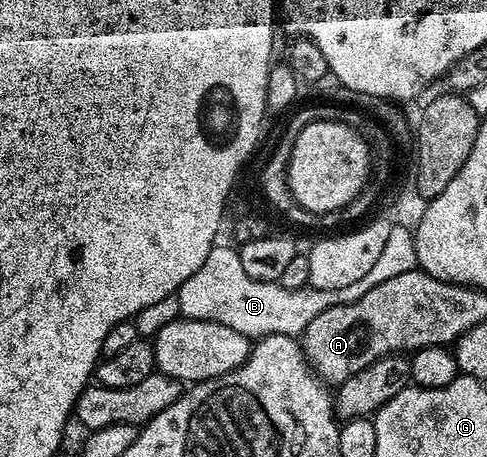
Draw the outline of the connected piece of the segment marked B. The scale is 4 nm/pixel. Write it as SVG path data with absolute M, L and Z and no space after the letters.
M393 224L392 230L390 231L389 239L386 240L386 247L382 250L382 255L379 256L374 262L374 267L367 271L366 275L362 276L356 283L351 283L348 287L340 287L337 290L320 290L311 287L305 287L303 289L286 289L283 285L274 281L259 281L258 279L250 279L250 275L246 275L246 271L242 268L242 259L240 258L239 252L235 248L231 249L228 245L223 243L217 243L213 245L210 255L206 255L206 260L202 262L202 267L198 267L198 271L194 271L194 275L190 275L190 279L186 279L186 283L182 283L182 287L174 295L174 301L180 304L181 318L190 321L213 321L218 323L222 327L230 327L230 331L238 331L242 336L249 339L259 339L266 335L286 335L287 337L299 338L305 331L306 327L310 327L310 323L314 319L318 319L318 315L322 315L322 311L326 311L330 307L338 307L339 305L345 305L346 303L358 303L358 299L362 299L362 295L366 295L366 291L372 290L373 287L378 287L378 283L386 283L386 279L394 279L394 275L406 275L406 271L417 268L416 263L416 235L413 230L407 229L406 227L398 226Z

